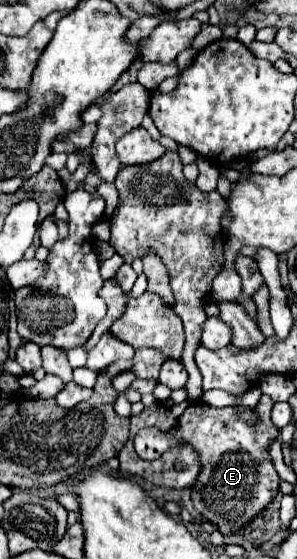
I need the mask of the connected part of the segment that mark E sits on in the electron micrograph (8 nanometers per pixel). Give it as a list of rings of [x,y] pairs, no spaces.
[[[261,396],[255,406],[261,414],[261,424],[257,428],[241,422],[235,408],[213,408],[205,402],[189,404],[177,420],[177,446],[193,446],[201,462],[199,476],[191,486],[193,506],[225,538],[245,528],[275,500],[279,492],[279,476],[267,454],[267,442],[279,434],[279,428],[271,422],[271,408],[273,400]]]

